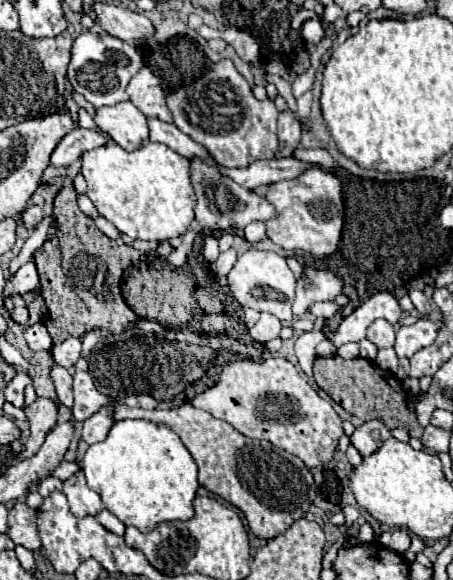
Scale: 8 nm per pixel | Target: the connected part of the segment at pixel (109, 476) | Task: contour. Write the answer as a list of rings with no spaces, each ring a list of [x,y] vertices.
[[[120,420],[114,422],[104,442],[92,444],[82,460],[88,486],[100,494],[104,508],[118,516],[126,526],[136,526],[140,532],[150,532],[162,522],[190,520],[194,516],[192,500],[198,490],[198,468],[182,440],[166,426],[150,420]]]

